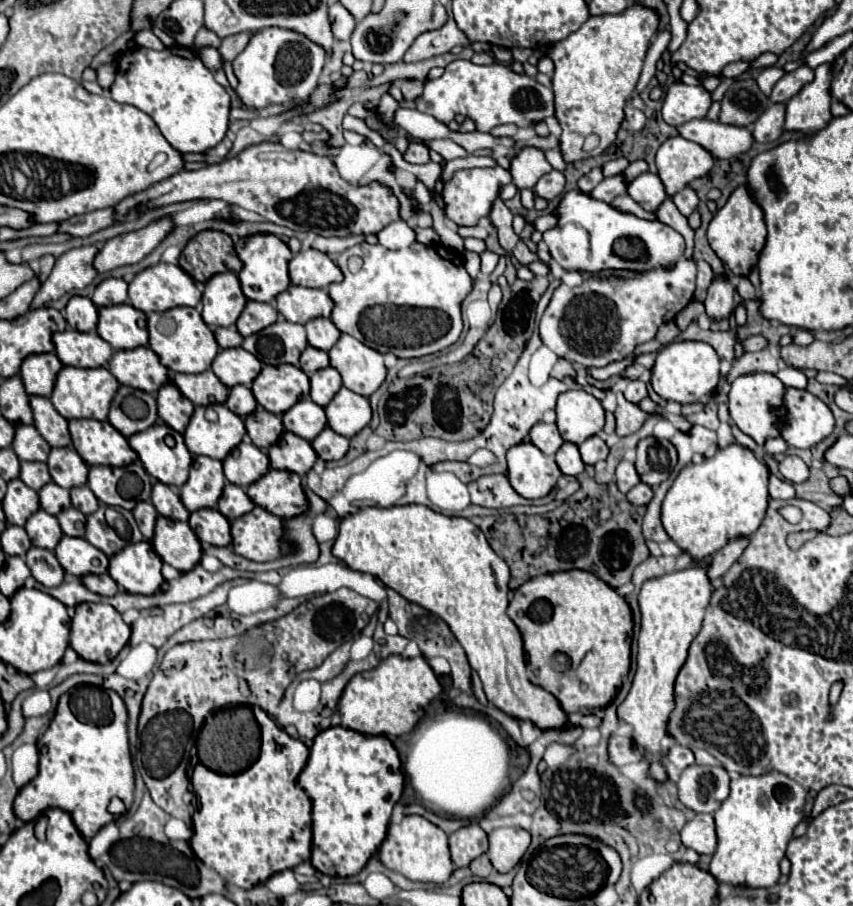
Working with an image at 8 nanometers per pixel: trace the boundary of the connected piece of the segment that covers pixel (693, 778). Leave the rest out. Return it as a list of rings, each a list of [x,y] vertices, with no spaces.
[[[691,765],[677,783],[679,801],[695,813],[713,813],[729,795],[729,775],[723,767]]]

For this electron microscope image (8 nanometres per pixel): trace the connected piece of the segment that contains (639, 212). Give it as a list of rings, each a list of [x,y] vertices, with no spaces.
[[[627,194],[618,196],[612,205],[622,212],[631,213],[639,218],[645,218],[645,220],[653,221],[657,219],[654,213],[645,211]]]

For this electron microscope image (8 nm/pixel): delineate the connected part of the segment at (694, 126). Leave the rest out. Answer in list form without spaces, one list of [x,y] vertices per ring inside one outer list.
[[[693,119],[677,129],[681,137],[701,145],[715,159],[733,159],[753,145],[753,135],[745,127],[723,125],[711,119]]]

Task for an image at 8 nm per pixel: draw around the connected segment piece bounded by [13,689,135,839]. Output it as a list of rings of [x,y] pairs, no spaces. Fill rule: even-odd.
[[[101,689],[101,705],[75,705],[75,701],[71,701],[71,695],[63,695],[59,699],[55,717],[51,721],[51,725],[47,727],[47,731],[43,733],[43,737],[39,737],[37,741],[37,749],[39,749],[39,773],[33,781],[29,781],[25,787],[21,787],[17,799],[15,799],[15,815],[21,821],[35,821],[45,809],[57,807],[63,811],[69,811],[75,827],[79,829],[79,833],[85,839],[91,839],[103,825],[107,825],[113,817],[107,813],[107,805],[113,797],[119,797],[126,808],[129,809],[134,799],[135,777],[132,765],[132,757],[129,749],[129,741],[127,741],[127,707],[123,703],[123,699],[109,689]],[[87,707],[87,709],[97,709],[101,711],[101,715],[109,715],[109,717],[101,717],[99,721],[89,721],[89,717],[83,721],[83,717],[79,717],[79,711]]]

